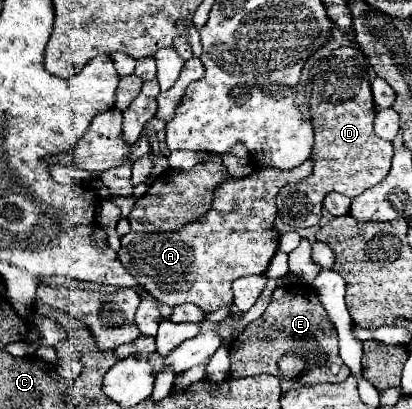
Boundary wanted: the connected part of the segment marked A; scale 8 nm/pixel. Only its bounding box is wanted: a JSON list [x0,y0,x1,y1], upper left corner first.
[117,158,313,310]

